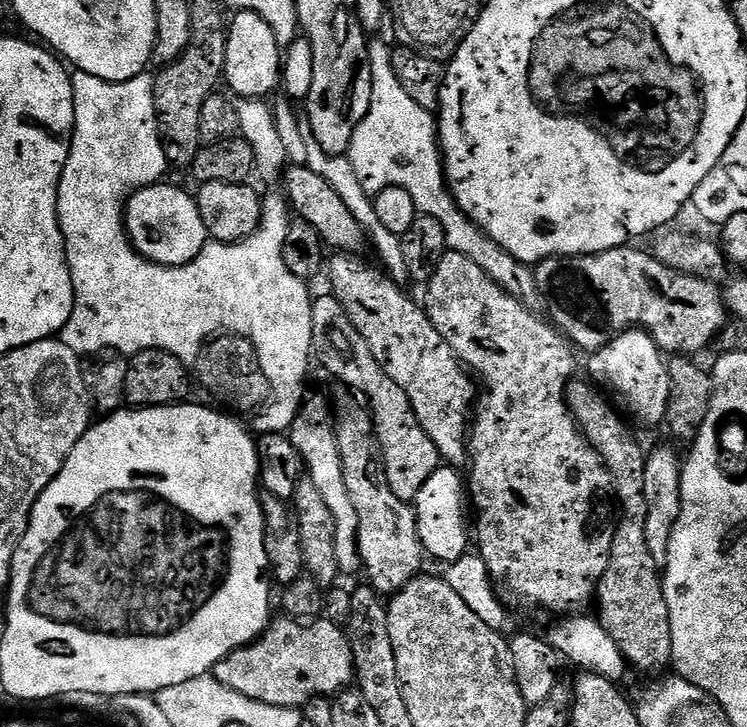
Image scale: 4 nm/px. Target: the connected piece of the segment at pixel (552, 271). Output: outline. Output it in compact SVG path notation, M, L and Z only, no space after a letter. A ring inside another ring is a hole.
M632 247L615 248L589 256L541 260L535 265L536 284L540 287L541 301L545 305L548 303L547 315L551 323L577 349L585 348L588 354L604 348L615 336L636 329L652 336L661 353L695 357L695 352L702 351L711 340L713 343L729 323L730 313L723 291L713 281L687 276L685 272L673 272L658 262L651 251L644 249L643 252Z

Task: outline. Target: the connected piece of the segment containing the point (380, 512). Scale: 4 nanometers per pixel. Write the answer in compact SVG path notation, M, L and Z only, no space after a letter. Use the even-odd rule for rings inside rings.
M340 386L337 389L336 404L334 400L334 421L338 450L341 451L346 488L349 490L354 508L358 512L357 546L360 551L363 571L368 572L367 583L381 597L391 598L397 592L401 592L415 576L421 575L423 568L420 567L423 566L424 560L426 561L425 550L420 545L416 514L411 503L398 498L398 494L394 494L390 490L390 482L386 478L386 470L384 469L384 455L376 437L376 428L372 425L371 411L347 387Z

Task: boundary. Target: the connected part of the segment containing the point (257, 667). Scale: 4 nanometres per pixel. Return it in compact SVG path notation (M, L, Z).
M283 614L277 616L277 620L275 617L264 629L259 640L247 644L244 648L236 648L213 666L211 675L215 676L218 682L222 682L222 686L234 690L234 694L242 694L242 698L266 702L266 706L303 709L304 704L315 696L335 697L353 683L356 675L355 660L351 654L348 634L343 627L325 618L305 622Z

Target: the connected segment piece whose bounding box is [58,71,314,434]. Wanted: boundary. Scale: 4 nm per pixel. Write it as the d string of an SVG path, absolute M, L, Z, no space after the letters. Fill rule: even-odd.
M77 71L72 76L76 129L72 132L72 149L68 155L66 166L62 170L62 178L58 186L58 222L64 235L66 262L70 266L76 301L74 302L74 310L70 314L70 322L66 322L62 333L63 342L66 346L70 346L70 350L74 350L77 356L81 358L92 356L95 352L104 352L100 354L123 354L125 357L131 358L138 352L157 348L174 354L183 364L192 366L200 359L200 353L204 351L204 346L209 340L221 334L244 336L247 340L251 340L256 347L256 353L262 362L262 370L266 374L266 378L272 383L270 406L265 406L255 413L254 420L256 420L257 428L255 428L255 431L260 434L287 433L295 421L296 413L299 412L306 401L304 383L308 380L308 359L311 361L314 356L312 351L312 302L314 296L313 293L308 293L309 285L305 281L298 279L294 274L290 274L283 258L283 247L286 246L286 236L290 227L290 219L288 220L290 205L283 195L277 194L272 201L270 199L267 201L266 215L261 220L260 228L253 236L240 241L238 244L209 243L199 252L192 263L182 264L178 268L168 268L164 264L155 264L153 260L148 260L140 255L129 240L126 231L128 199L133 192L161 183L165 179L164 171L169 171L170 168L168 156L164 153L164 141L160 139L160 124L156 121L156 76L148 75L141 74L130 78L126 82L110 82L82 71Z

